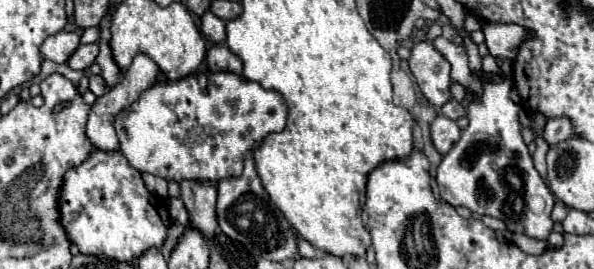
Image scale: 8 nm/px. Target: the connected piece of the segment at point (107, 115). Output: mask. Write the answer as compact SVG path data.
M138 53L138 55L134 57L132 65L122 73L122 81L120 81L116 87L112 87L108 93L104 93L102 97L96 99L96 103L94 103L92 109L90 109L90 119L88 119L86 124L86 135L88 135L88 139L92 141L92 145L94 145L96 149L102 149L102 151L118 151L116 131L114 131L114 127L112 127L114 115L116 115L118 111L122 111L124 107L128 107L130 103L134 103L134 99L138 99L138 95L140 95L148 85L152 85L152 83L158 79L158 73L160 73L158 65L156 65L148 55Z

